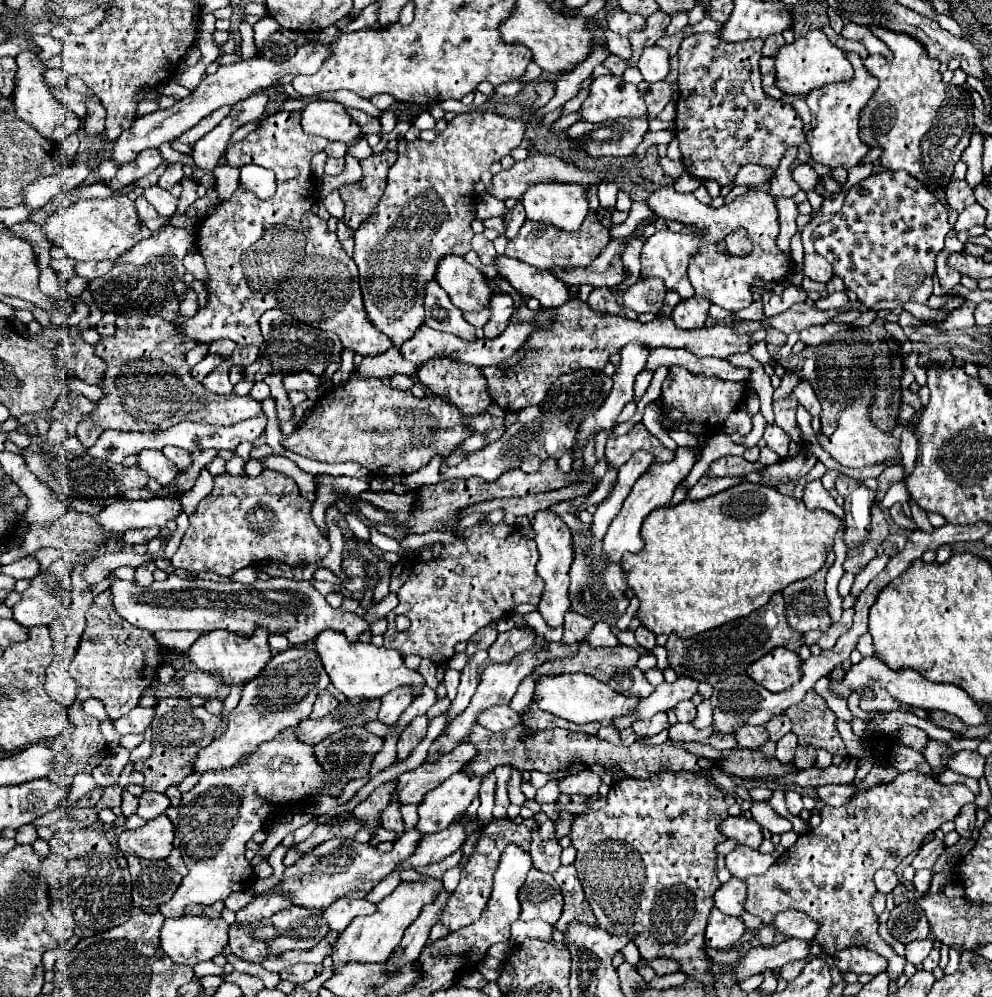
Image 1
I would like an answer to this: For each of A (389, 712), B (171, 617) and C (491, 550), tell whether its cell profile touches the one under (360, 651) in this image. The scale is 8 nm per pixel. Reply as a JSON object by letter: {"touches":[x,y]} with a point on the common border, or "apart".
{"A":{"touches":[398,686]},"B":{"touches":[336,631]},"C":{"touches":[394,649]}}

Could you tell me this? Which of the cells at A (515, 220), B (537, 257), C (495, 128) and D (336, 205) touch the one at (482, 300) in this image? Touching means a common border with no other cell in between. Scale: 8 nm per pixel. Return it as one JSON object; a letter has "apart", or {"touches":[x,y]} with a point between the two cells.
{"A":"apart","B":"apart","C":{"touches":[441,257]},"D":"apart"}

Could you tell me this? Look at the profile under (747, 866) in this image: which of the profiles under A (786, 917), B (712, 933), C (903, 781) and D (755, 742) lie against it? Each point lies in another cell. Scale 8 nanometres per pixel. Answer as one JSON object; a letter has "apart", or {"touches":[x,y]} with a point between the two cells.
{"A":"apart","B":"apart","C":{"touches":[770,866]},"D":"apart"}

